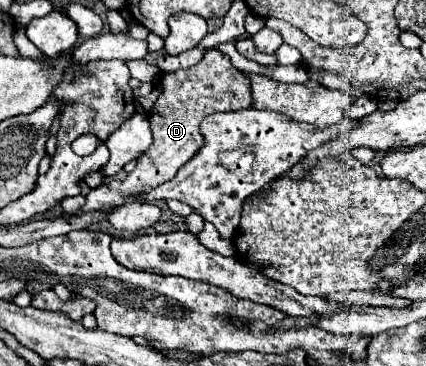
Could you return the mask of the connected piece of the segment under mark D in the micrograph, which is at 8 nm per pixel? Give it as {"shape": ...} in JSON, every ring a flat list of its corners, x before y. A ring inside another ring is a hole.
{"shape":[[209,49,201,63,197,63,195,67,189,67,185,71,163,73,159,79,159,87,163,91,155,101,153,109,147,113,153,131,153,145,139,157,137,167,123,181,109,181,99,185,97,189,91,189,91,193,85,197,87,203,75,215,101,211,103,207,115,209,119,205,135,201,137,197,147,195,151,189,173,179,177,171,191,159,191,155,199,151,199,147,203,145,199,123,207,115,215,111,237,111,251,107,249,79,231,65,231,59,225,53,217,49]]}

